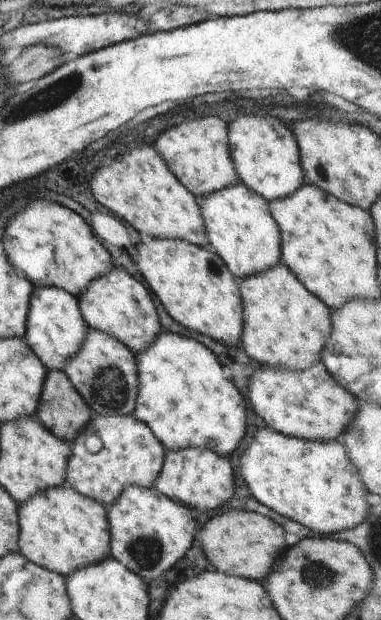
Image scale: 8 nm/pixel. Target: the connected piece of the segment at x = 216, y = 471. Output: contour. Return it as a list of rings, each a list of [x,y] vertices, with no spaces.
[[[187,447],[181,451],[166,450],[163,468],[160,470],[154,487],[179,504],[193,508],[198,512],[217,510],[233,498],[233,469],[229,458],[219,456],[208,448]]]

